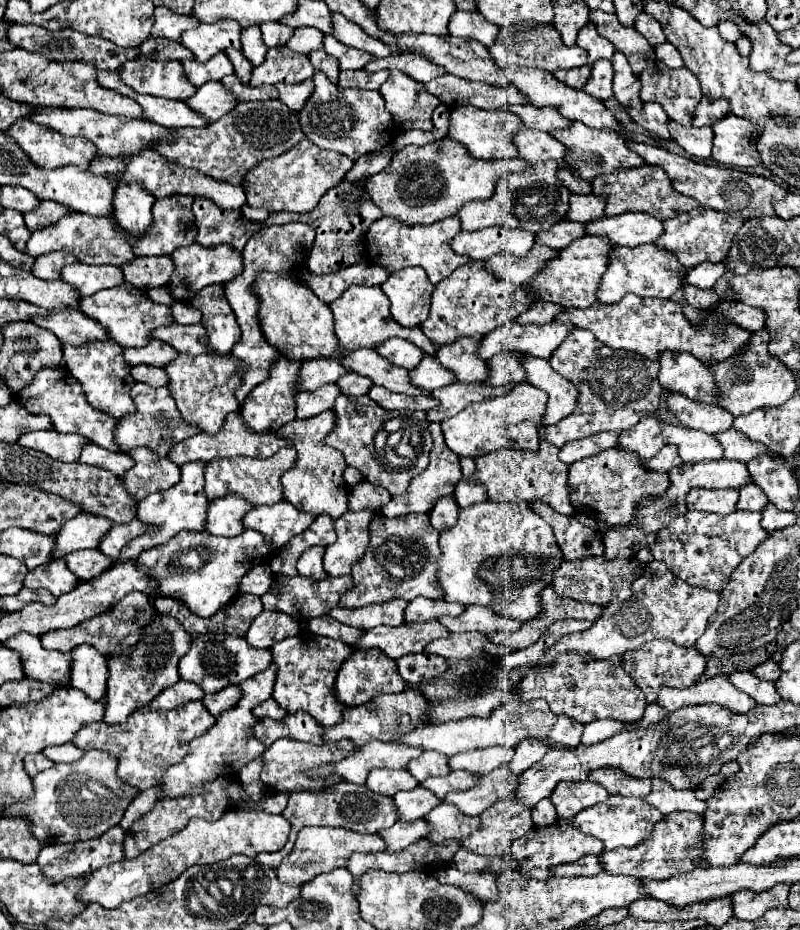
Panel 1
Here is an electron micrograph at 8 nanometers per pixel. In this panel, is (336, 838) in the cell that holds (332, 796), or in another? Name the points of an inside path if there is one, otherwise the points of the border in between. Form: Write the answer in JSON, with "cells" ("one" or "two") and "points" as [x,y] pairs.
{"cells":"two","points":[[276,870],[281,861],[293,850],[297,835],[303,827],[329,826],[352,829],[352,832],[357,833],[378,834]]}

